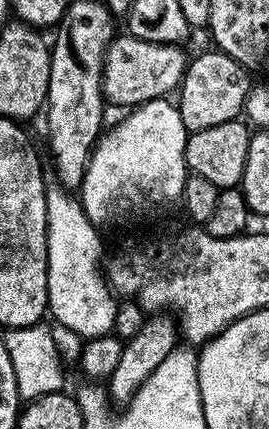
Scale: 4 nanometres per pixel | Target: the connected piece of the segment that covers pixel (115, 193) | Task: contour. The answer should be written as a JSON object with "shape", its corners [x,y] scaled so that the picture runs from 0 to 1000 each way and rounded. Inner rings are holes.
{"shape":[[[613,226],[565,231],[509,242],[468,268],[480,270],[442,280],[409,305],[401,298],[346,336],[346,354],[331,361],[331,382],[316,389],[316,410],[294,438],[301,485],[364,534],[420,529],[431,520],[480,520],[491,510],[524,510],[535,501],[561,499],[565,492],[599,492],[610,483],[636,480],[643,471],[654,476],[680,450],[695,406],[688,385],[695,308],[654,238]]]}

